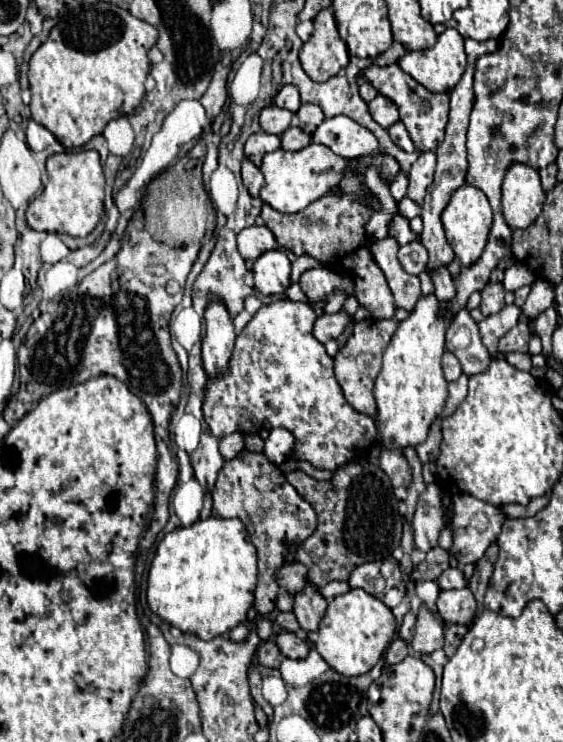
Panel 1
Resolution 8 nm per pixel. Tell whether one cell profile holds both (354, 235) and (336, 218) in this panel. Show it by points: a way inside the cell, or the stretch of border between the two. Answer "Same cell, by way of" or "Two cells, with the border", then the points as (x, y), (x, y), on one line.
Same cell, by way of (354, 237), (333, 231)

